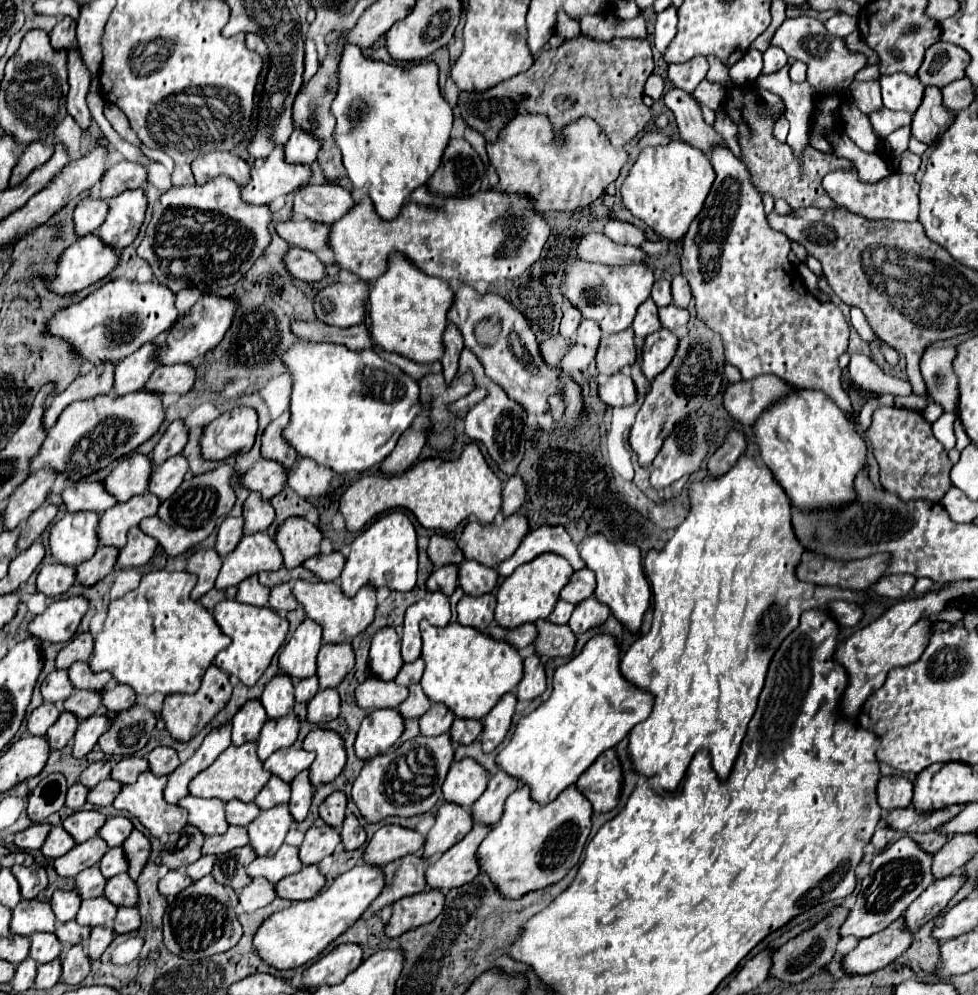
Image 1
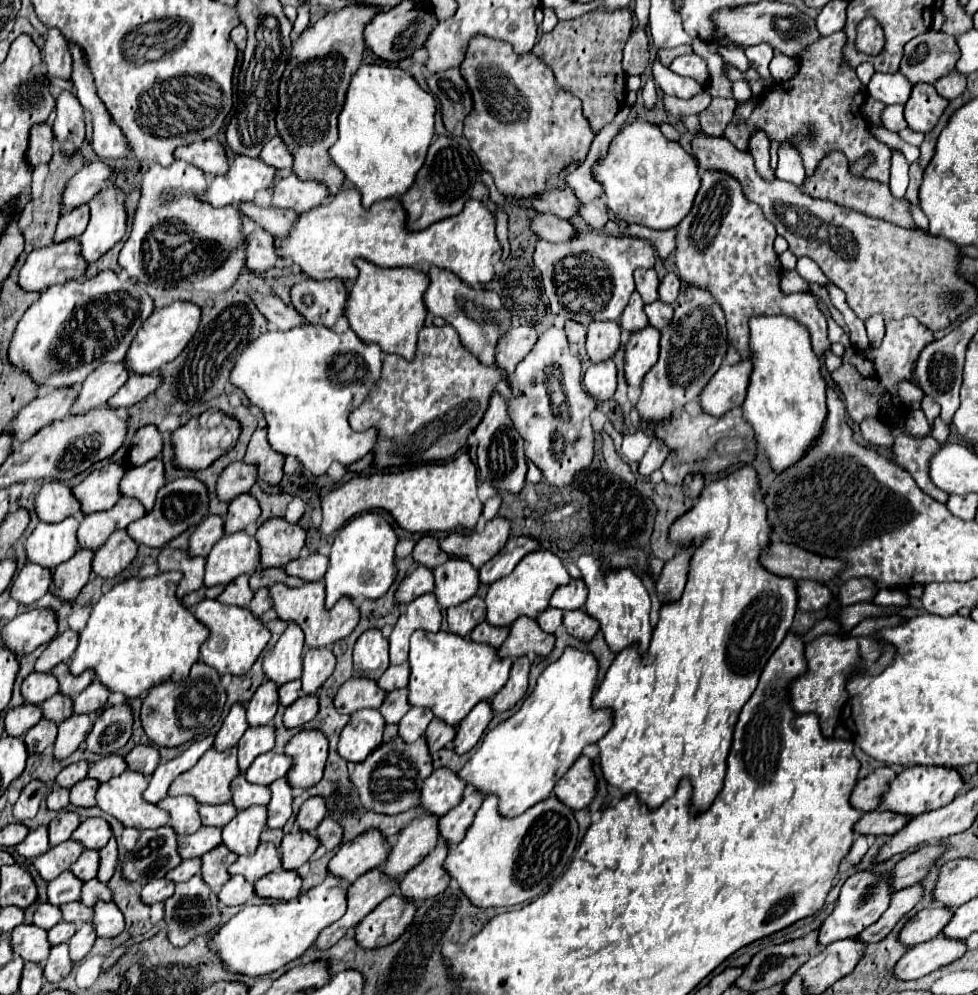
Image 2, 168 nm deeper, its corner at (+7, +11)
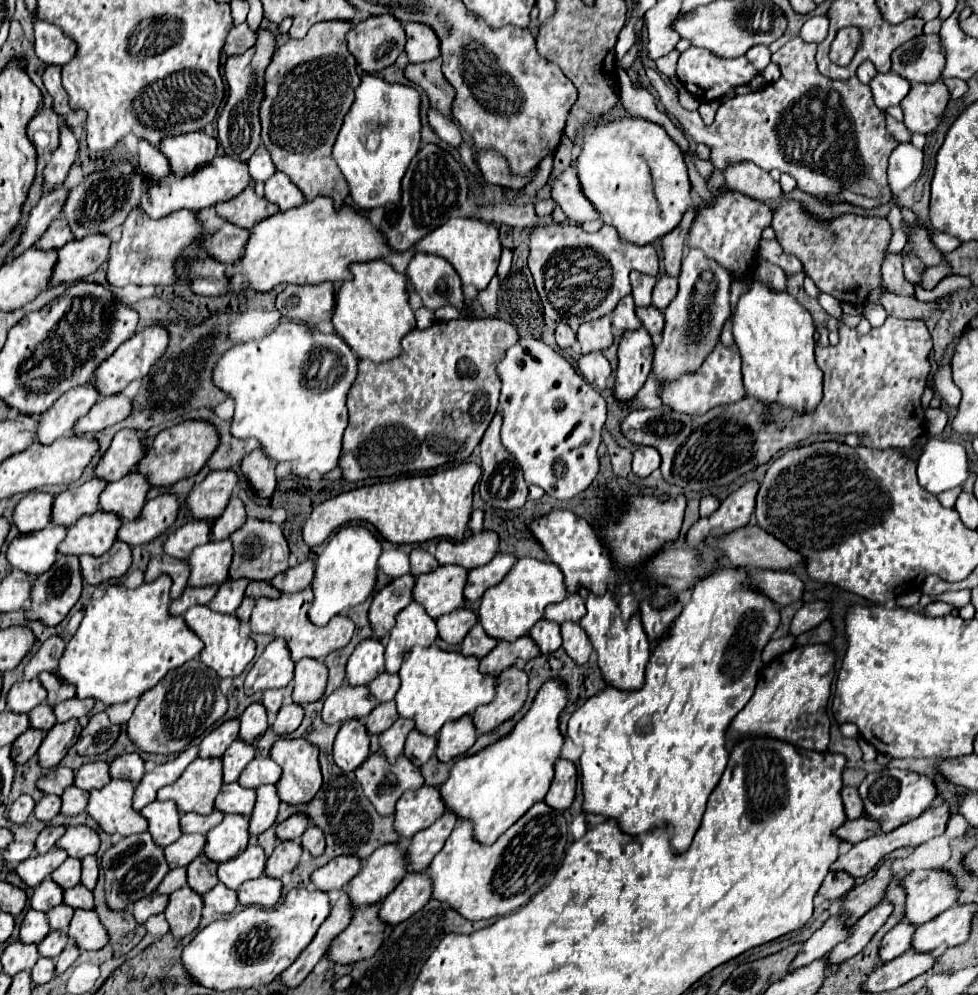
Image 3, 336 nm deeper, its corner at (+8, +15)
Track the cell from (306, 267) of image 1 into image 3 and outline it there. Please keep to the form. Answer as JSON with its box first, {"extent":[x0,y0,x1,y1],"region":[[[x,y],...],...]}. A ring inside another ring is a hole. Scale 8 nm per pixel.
{"extent":[205,224,249,266],"region":[[[225,224],[223,228],[215,230],[207,240],[205,240],[205,248],[209,250],[209,254],[227,264],[233,266],[237,264],[237,260],[241,258],[241,252],[245,252],[245,244],[249,242],[249,230],[245,228],[237,228],[235,224]]]}

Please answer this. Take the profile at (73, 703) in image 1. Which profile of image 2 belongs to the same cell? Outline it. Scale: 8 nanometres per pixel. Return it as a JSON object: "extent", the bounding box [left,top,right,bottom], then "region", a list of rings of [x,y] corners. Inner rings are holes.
{"extent":[40,694,72,724],"region":[[[54,694],[40,708],[42,708],[44,720],[50,720],[54,724],[60,724],[72,716],[72,700],[68,696],[62,696],[62,694]]]}

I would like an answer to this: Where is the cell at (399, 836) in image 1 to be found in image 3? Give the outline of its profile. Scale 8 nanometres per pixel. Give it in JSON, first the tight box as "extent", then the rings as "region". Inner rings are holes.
{"extent":[311,856,363,892],"region":[[[335,856],[329,860],[329,864],[311,874],[311,882],[323,892],[341,890],[345,884],[349,884],[349,880],[353,880],[353,876],[357,876],[361,864],[363,862],[357,860],[357,856]]]}

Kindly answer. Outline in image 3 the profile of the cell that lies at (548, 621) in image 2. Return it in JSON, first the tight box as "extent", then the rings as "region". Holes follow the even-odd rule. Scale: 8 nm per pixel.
{"extent":[529,618,561,654],"region":[[[541,618],[529,630],[529,636],[537,642],[537,646],[541,648],[541,652],[545,652],[545,654],[555,652],[561,646],[561,626],[559,624],[553,624],[553,620]]]}

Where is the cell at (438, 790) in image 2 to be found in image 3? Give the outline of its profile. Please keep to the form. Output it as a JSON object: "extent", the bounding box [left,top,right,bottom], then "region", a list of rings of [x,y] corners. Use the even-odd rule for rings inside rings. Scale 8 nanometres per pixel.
{"extent":[395,784,445,838],"region":[[[425,784],[401,796],[395,812],[395,828],[403,838],[413,838],[419,830],[431,826],[443,812],[445,804],[441,804],[439,788]]]}

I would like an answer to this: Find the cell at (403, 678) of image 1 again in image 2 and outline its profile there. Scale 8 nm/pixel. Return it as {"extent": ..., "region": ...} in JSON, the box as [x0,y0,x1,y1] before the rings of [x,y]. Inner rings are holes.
{"extent":[378,664,410,692],"region":[[[400,664],[400,666],[390,666],[382,678],[378,680],[378,686],[384,692],[392,692],[398,688],[406,688],[406,680],[410,676],[410,666],[408,664]]]}

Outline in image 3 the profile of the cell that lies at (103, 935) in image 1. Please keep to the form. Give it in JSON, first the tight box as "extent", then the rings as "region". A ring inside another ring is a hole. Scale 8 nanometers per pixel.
{"extent":[55,942,79,974],"region":[[[69,942],[69,946],[55,960],[55,972],[57,974],[65,972],[77,958],[79,958],[79,948],[73,948],[73,942]]]}

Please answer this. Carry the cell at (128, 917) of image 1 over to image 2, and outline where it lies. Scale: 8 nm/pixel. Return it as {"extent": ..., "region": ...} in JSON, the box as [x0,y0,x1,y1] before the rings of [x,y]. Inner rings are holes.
{"extent":[90,902,124,938],"region":[[[102,902],[94,904],[94,916],[90,924],[96,930],[96,936],[100,938],[116,938],[124,930],[124,920],[122,912],[114,908],[114,902]]]}

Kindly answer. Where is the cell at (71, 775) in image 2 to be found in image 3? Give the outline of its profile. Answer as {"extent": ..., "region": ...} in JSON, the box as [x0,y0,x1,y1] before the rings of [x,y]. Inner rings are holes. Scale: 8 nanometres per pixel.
{"extent":[37,766,75,796],"region":[[[57,766],[55,770],[47,772],[43,778],[39,778],[37,786],[39,790],[43,790],[45,794],[57,794],[61,796],[63,790],[73,784],[75,780],[75,772],[71,768],[65,768],[65,766]]]}

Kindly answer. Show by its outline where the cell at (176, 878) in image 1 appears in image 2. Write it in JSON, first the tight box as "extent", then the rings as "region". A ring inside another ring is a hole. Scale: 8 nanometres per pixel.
{"extent":[140,878,174,906],"region":[[[162,878],[162,880],[150,880],[150,884],[146,884],[142,888],[142,894],[140,894],[140,900],[148,906],[156,904],[156,902],[166,902],[170,896],[174,894],[174,884],[170,884],[170,880]]]}

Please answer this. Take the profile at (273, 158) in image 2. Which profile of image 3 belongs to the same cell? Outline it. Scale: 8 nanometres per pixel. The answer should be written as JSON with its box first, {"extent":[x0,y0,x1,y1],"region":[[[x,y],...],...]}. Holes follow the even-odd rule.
{"extent":[247,146,277,182],"region":[[[261,146],[257,148],[257,152],[253,152],[253,156],[247,164],[249,164],[249,174],[255,182],[265,182],[277,172],[269,152],[265,152],[265,148],[261,148]]]}

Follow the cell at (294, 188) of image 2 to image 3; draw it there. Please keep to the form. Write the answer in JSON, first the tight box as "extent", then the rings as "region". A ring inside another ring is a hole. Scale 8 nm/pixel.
{"extent":[265,172,305,210],"region":[[[275,172],[265,182],[265,198],[269,202],[277,204],[281,210],[289,210],[289,208],[301,206],[305,202],[303,192],[299,192],[299,188],[283,172]]]}

